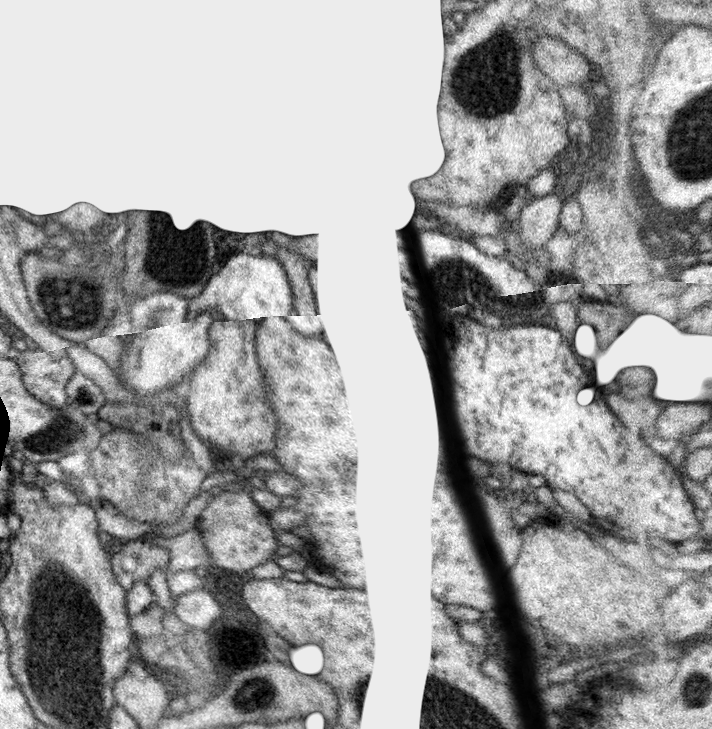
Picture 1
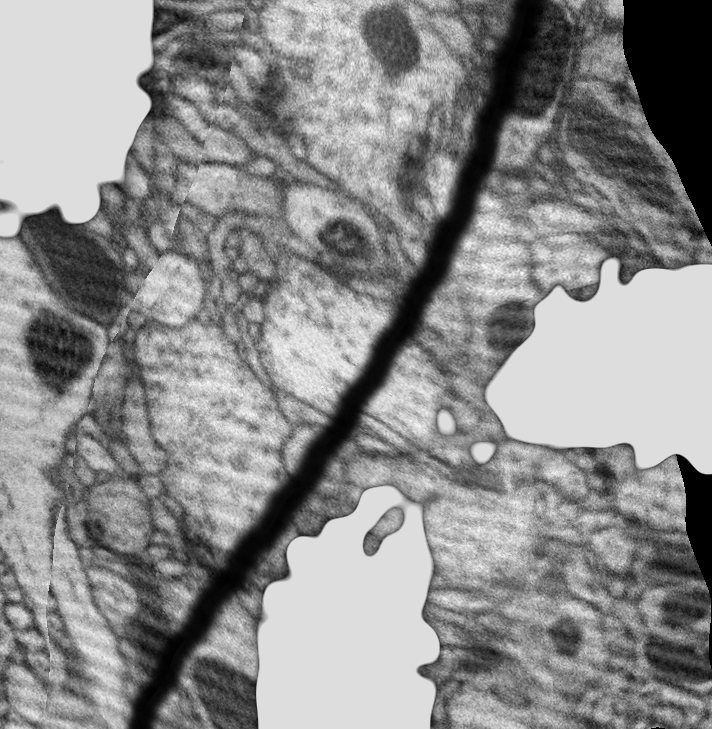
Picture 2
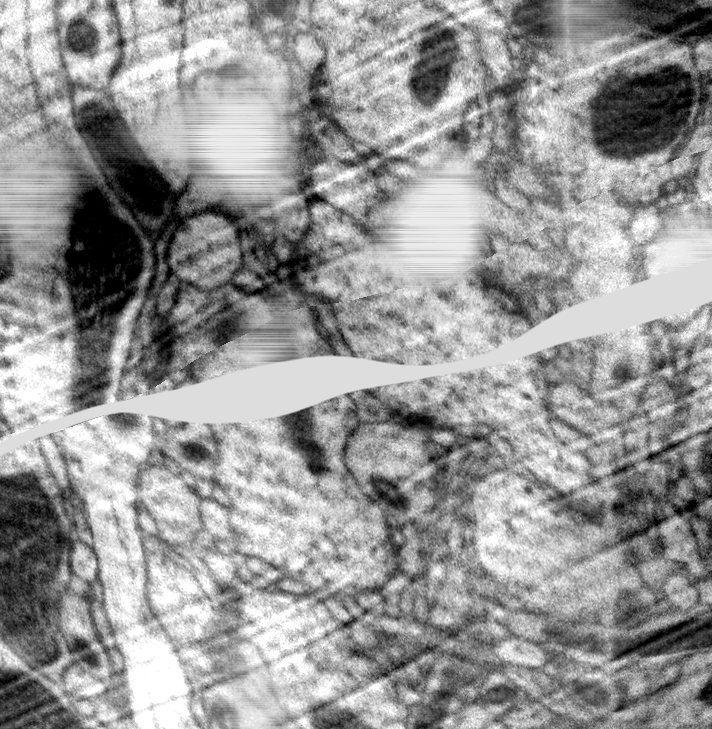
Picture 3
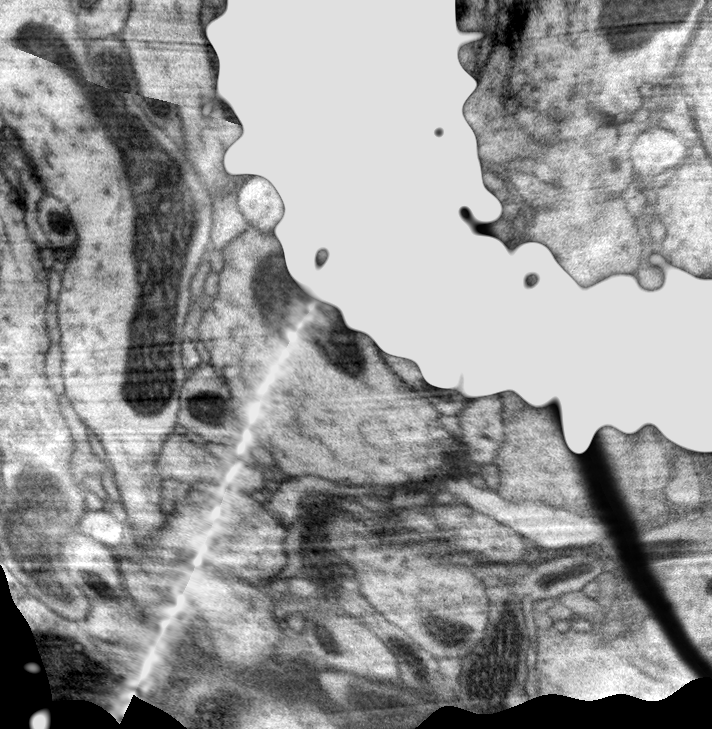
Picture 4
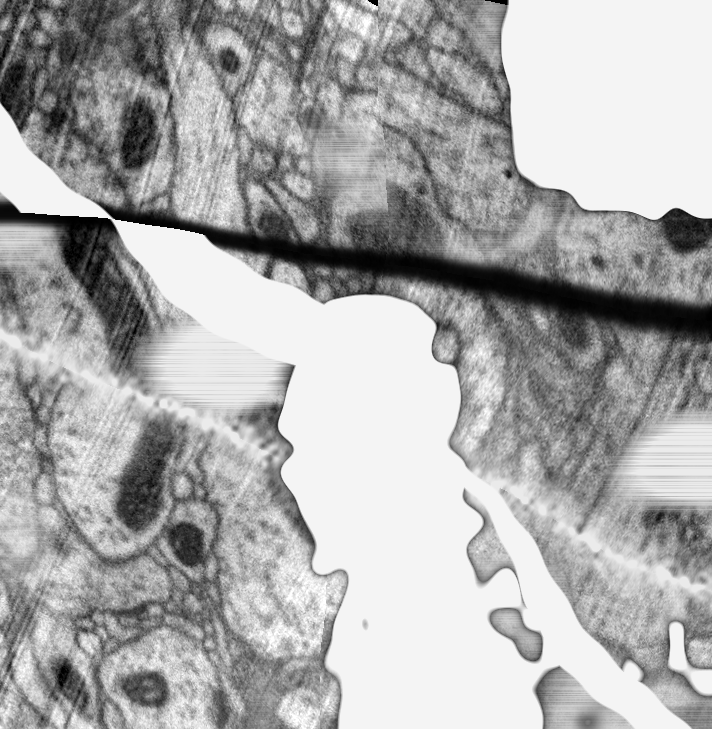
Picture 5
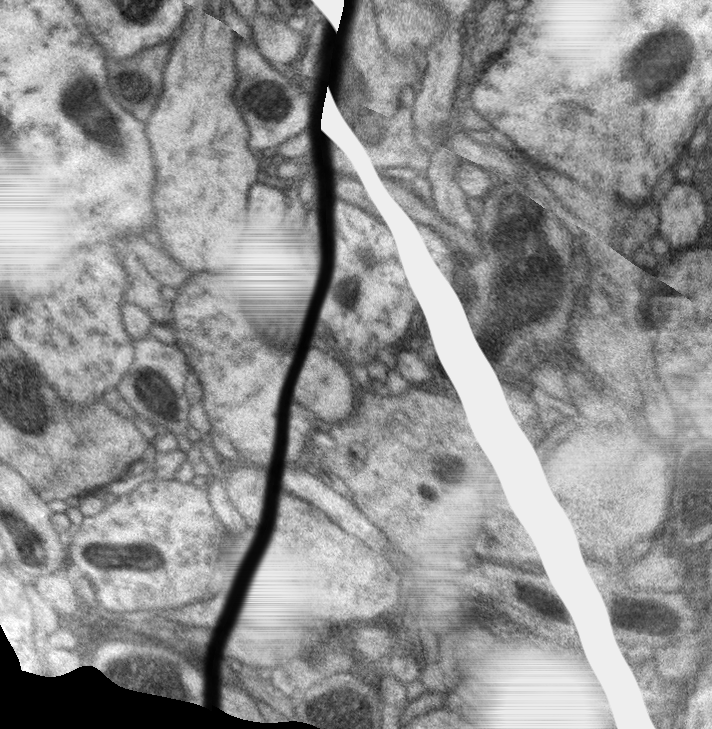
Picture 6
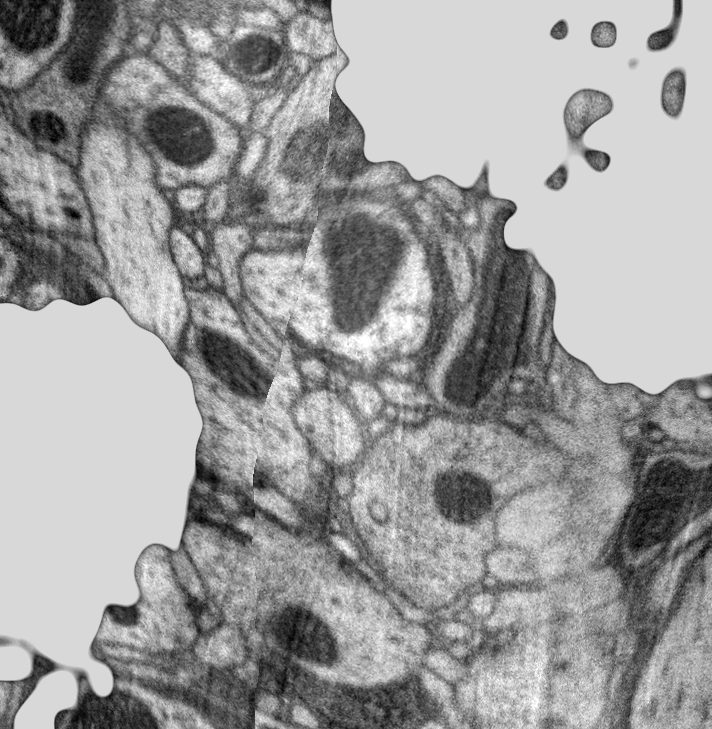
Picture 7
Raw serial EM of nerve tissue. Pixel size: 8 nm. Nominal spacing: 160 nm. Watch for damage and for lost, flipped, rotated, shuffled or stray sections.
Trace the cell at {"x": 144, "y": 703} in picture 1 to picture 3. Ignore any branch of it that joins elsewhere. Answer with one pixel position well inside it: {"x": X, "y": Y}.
{"x": 75, "y": 620}

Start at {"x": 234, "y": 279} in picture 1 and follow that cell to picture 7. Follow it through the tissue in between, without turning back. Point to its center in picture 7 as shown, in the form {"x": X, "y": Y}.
{"x": 189, "y": 261}

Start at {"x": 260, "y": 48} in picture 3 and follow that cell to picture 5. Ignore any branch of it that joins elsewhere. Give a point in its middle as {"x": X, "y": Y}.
{"x": 267, "y": 110}

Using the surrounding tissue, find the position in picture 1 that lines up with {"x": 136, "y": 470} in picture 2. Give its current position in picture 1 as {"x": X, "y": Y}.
{"x": 241, "y": 488}

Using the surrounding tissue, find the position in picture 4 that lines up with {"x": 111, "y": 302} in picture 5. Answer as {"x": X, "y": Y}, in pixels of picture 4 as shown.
{"x": 131, "y": 159}

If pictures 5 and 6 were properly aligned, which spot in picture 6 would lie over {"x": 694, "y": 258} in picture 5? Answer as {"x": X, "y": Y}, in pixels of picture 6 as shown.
{"x": 671, "y": 99}

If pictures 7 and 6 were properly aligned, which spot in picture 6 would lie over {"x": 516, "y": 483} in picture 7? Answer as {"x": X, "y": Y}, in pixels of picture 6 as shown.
{"x": 541, "y": 448}

